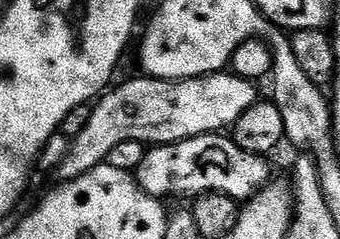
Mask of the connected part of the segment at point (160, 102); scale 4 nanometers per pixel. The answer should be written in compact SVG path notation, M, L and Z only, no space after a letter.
M232 72L204 74L201 78L139 77L132 78L121 86L113 85L107 92L99 95L98 101L92 106L90 120L87 121L81 134L71 139L70 152L58 167L61 179L71 180L90 172L95 166L105 165L110 152L114 152L118 144L126 144L126 140L145 144L174 143L203 134L227 131L238 120L238 116L246 112L246 108L250 108L258 101L256 86Z

